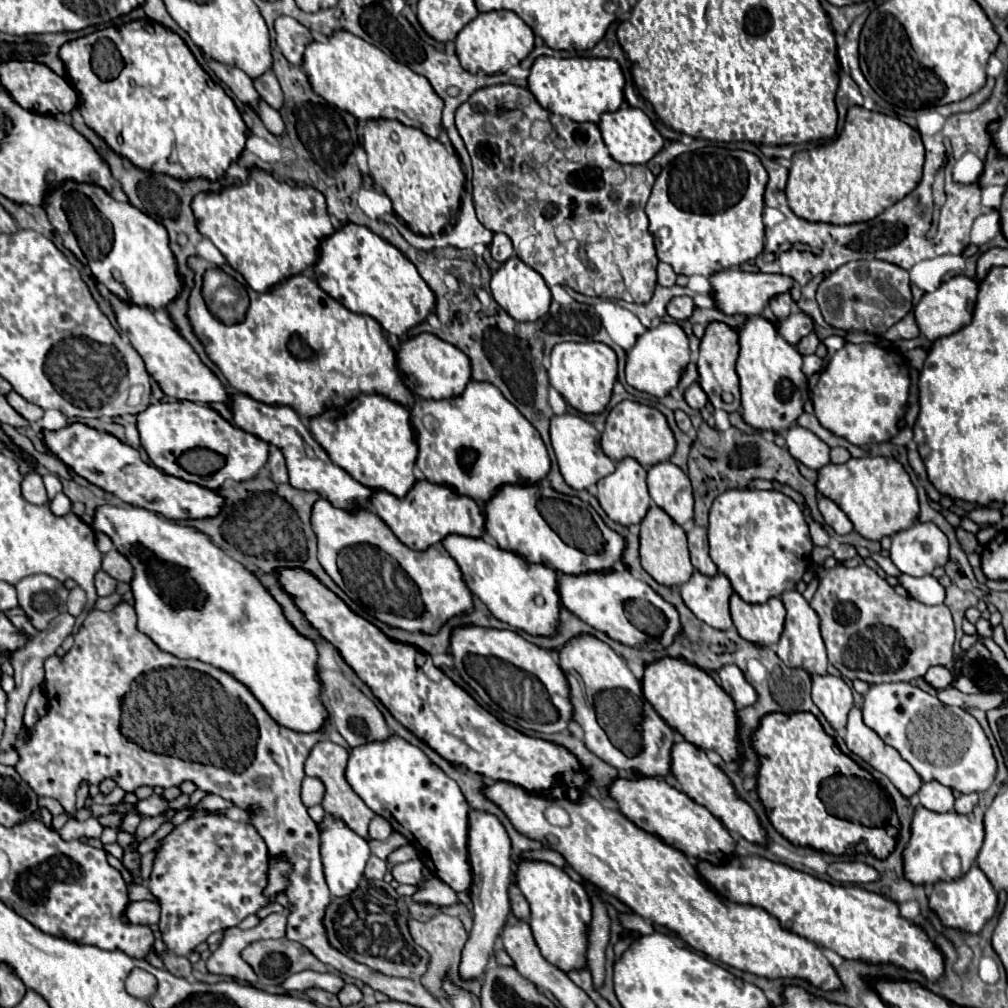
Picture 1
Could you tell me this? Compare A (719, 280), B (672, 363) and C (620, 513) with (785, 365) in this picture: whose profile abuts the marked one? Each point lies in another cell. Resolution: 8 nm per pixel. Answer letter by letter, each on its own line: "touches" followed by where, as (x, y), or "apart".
A: touches (753, 315)
B: apart
C: apart

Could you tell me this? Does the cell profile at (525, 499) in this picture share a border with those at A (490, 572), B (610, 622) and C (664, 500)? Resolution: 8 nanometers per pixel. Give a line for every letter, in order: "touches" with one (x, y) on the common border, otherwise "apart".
A: touches (528, 560)
B: touches (583, 573)
C: apart

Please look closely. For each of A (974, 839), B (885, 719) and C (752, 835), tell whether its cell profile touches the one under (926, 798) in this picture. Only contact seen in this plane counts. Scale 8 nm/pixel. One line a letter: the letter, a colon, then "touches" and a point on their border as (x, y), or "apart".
A: touches (933, 810)
B: touches (940, 783)
C: apart

